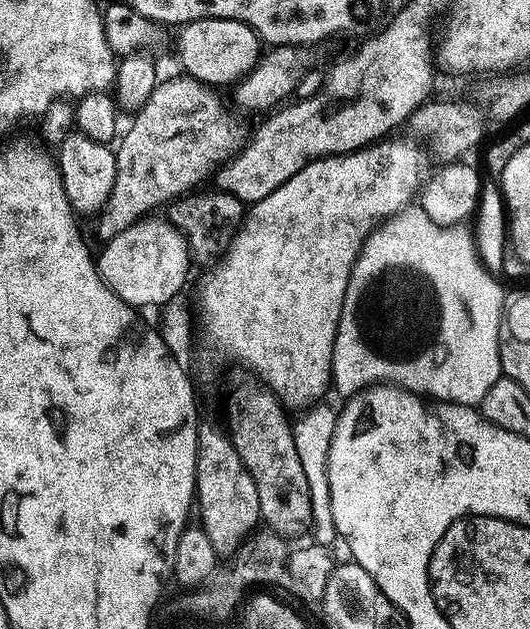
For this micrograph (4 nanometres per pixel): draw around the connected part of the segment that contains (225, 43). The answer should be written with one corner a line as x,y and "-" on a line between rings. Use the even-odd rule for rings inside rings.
198,18
195,22
186,23
179,34
179,62
188,75
199,82
208,84
212,88
222,88
238,83
259,65
261,59
261,39
253,28
249,28
244,22
238,22
232,18

